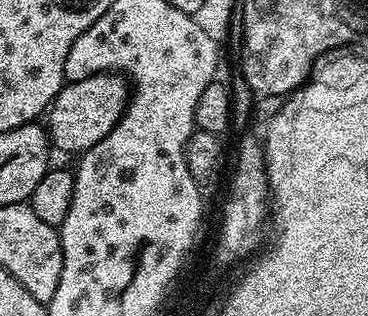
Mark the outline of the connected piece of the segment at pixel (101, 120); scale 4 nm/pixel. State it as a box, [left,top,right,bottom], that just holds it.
[46,72,130,156]

